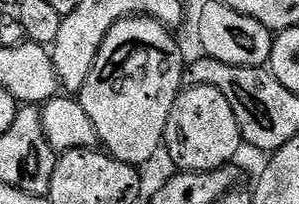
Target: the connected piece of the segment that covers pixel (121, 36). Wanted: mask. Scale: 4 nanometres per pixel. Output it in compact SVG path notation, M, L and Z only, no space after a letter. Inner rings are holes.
M126 18L118 22L105 36L101 52L89 72L89 80L77 92L77 101L85 108L85 116L93 120L102 149L112 158L125 164L140 167L164 145L165 128L169 124L169 112L180 90L185 86L185 61L183 50L175 43L170 29L152 18Z

